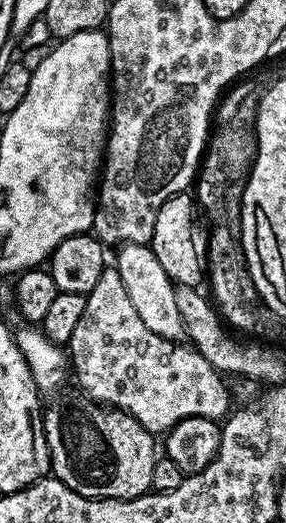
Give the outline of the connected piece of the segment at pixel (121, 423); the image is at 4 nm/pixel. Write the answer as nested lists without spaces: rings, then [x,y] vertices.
[[[73,392],[55,396],[44,413],[53,476],[85,497],[127,501],[151,492],[155,434],[147,431],[130,413],[100,405],[81,392]]]

